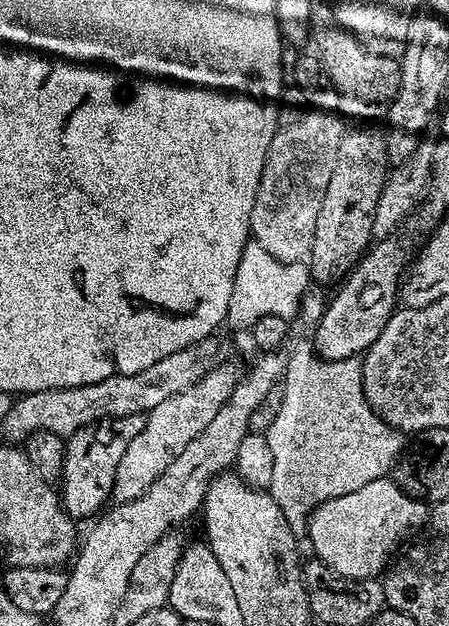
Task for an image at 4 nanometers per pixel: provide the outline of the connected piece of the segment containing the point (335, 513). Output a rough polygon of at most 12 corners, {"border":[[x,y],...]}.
{"border":[[388,477],[313,511],[315,560],[379,578],[423,504]]}

